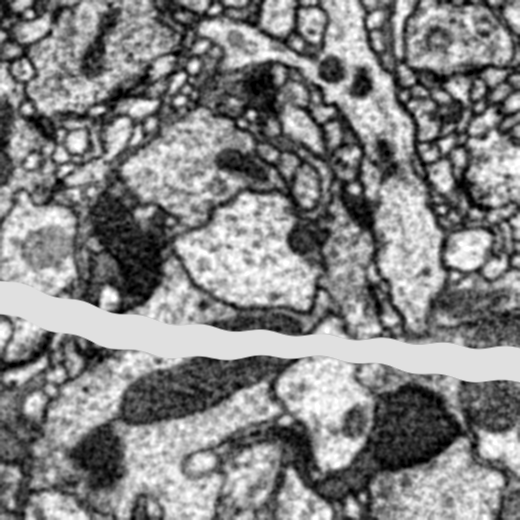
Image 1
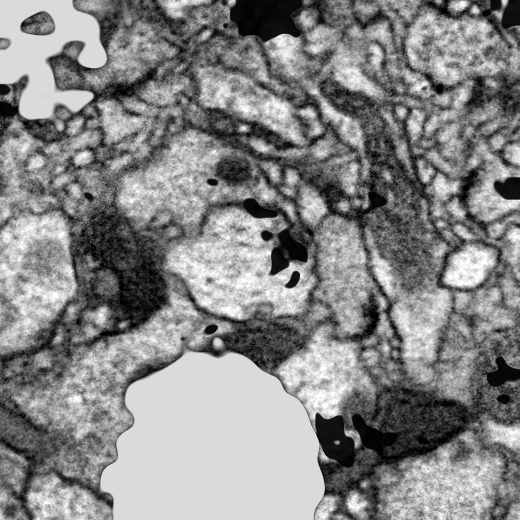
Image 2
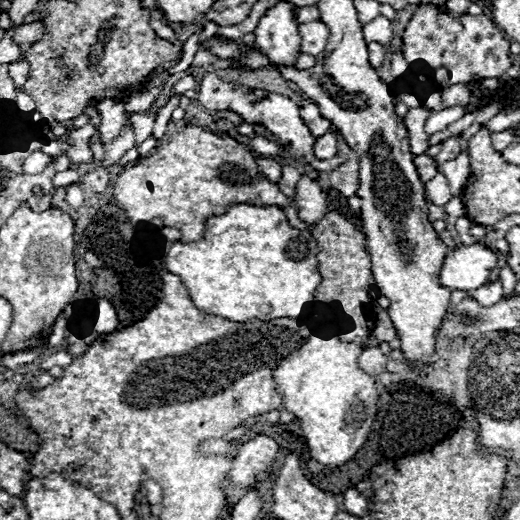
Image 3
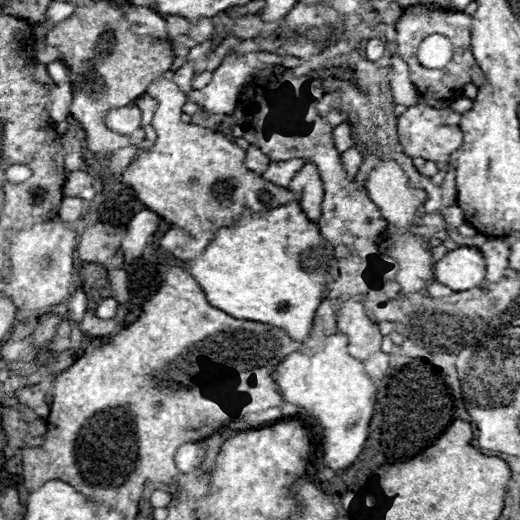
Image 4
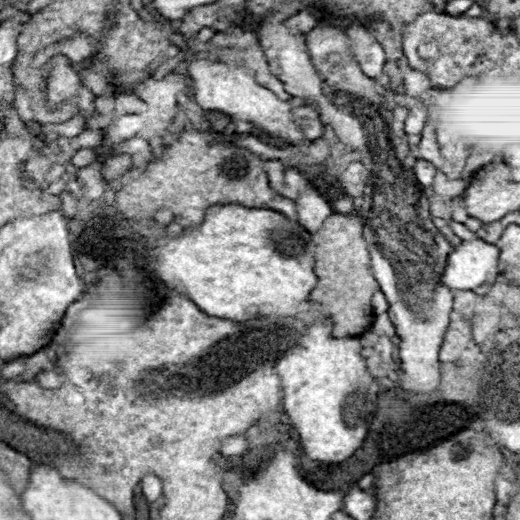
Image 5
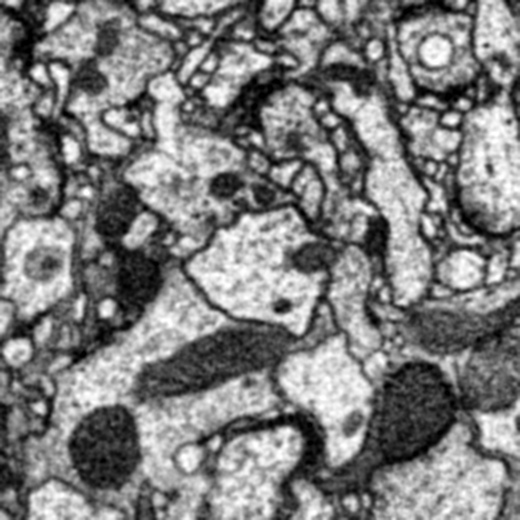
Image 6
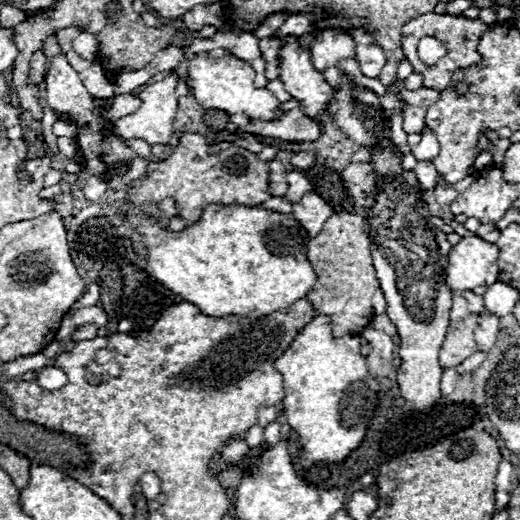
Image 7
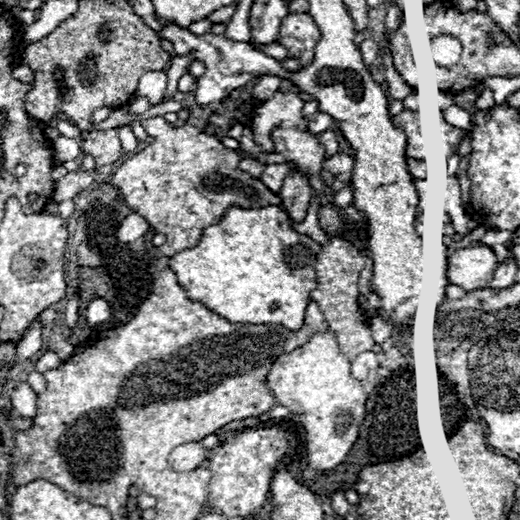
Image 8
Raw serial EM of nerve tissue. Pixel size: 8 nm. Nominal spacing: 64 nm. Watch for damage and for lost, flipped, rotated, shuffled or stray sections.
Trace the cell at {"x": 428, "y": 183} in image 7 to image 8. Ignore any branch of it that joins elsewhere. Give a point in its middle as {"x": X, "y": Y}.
{"x": 418, "y": 169}

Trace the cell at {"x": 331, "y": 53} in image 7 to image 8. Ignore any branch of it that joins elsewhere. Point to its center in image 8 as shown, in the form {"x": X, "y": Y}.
{"x": 300, "y": 34}

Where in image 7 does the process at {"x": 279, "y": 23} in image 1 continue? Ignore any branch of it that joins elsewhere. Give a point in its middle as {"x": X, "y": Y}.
{"x": 297, "y": 75}

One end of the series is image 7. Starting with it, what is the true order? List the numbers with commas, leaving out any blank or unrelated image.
7, 5, 2, 3, 1, 8, 6, 4

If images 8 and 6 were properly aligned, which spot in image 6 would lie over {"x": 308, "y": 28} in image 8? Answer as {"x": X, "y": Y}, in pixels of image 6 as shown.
{"x": 314, "y": 27}

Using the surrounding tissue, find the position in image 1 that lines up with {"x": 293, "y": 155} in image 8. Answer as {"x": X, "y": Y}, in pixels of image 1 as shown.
{"x": 303, "y": 142}

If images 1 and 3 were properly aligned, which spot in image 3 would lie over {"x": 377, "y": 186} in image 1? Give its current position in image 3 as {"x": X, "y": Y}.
{"x": 375, "y": 199}

